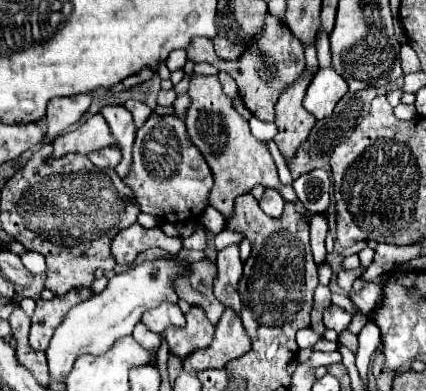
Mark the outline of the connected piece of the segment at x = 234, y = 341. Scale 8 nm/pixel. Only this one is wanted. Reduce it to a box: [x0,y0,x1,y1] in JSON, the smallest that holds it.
[183,309,251,375]

